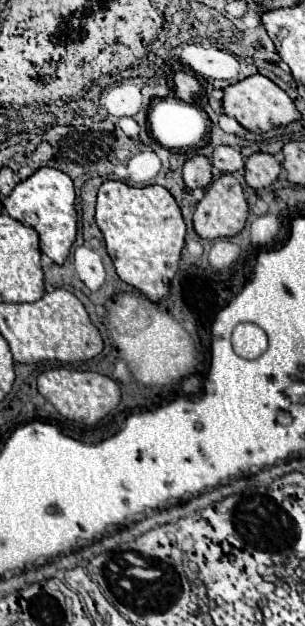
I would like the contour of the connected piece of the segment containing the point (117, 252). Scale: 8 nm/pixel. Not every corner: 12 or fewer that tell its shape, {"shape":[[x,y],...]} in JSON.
{"shape":[[104,181],[96,225],[118,277],[168,297],[186,233],[160,185]]}

